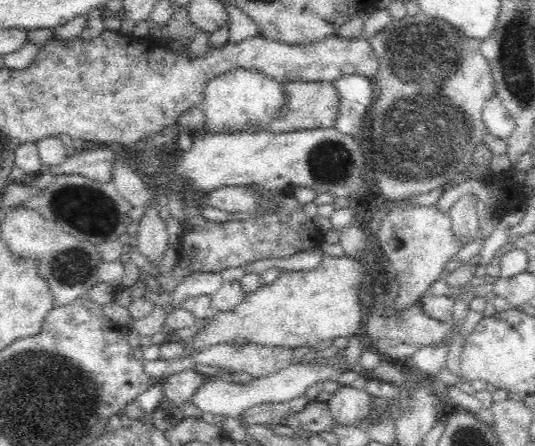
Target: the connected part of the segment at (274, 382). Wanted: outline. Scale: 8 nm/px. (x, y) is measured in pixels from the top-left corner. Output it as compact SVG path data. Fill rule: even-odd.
M358 335L351 336L348 339L348 345L345 350L334 360L333 365L325 363L315 365L314 363L289 364L277 373L268 375L264 378L253 378L253 380L238 382L213 382L209 378L203 382L203 385L197 390L192 399L193 403L204 413L212 413L219 417L233 418L239 421L243 413L250 407L268 404L268 403L285 403L296 397L301 397L309 387L320 384L322 381L338 381L338 379L348 371L356 371L355 367L359 364L362 354L365 350L361 347L361 341Z

